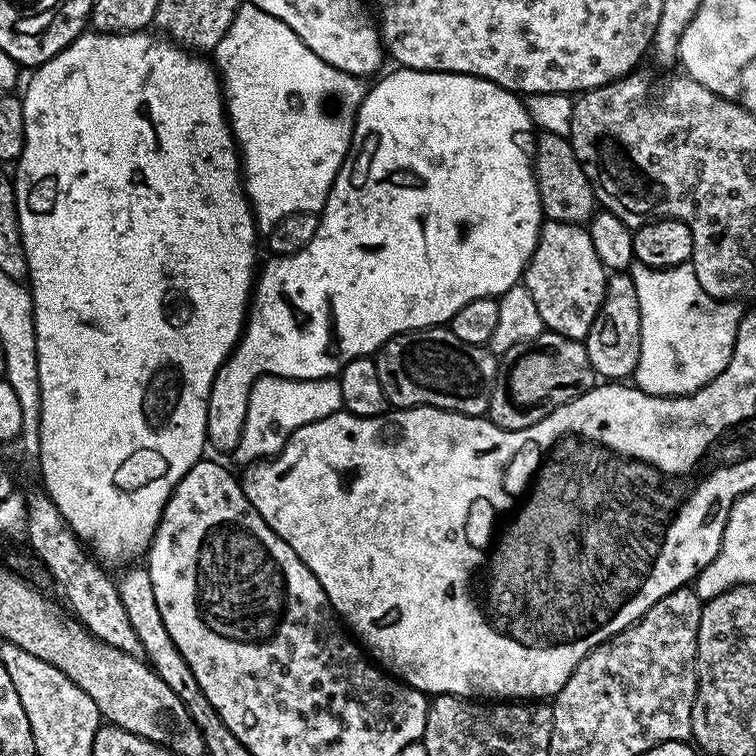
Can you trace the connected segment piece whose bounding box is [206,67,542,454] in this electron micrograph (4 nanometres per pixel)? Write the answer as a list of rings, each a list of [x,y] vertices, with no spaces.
[[[397,67],[396,72],[392,72],[389,76],[381,75],[373,88],[369,87],[364,94],[364,100],[360,104],[360,109],[356,115],[356,130],[352,133],[352,146],[348,150],[348,156],[344,159],[344,164],[340,168],[340,173],[336,175],[336,182],[333,184],[330,194],[324,203],[323,212],[319,213],[320,225],[318,226],[318,234],[314,234],[314,238],[310,238],[310,242],[302,250],[298,250],[289,256],[272,256],[269,264],[259,269],[258,275],[254,280],[254,295],[250,300],[250,311],[246,317],[246,327],[240,337],[240,343],[236,345],[231,356],[225,360],[224,365],[218,370],[218,374],[214,378],[214,382],[210,386],[210,394],[208,395],[208,417],[206,418],[206,430],[208,431],[207,447],[209,449],[217,448],[220,452],[235,453],[240,435],[244,429],[246,422],[246,410],[248,409],[248,395],[252,389],[252,384],[261,376],[281,376],[287,380],[327,380],[339,374],[351,360],[357,360],[363,356],[372,356],[380,351],[380,347],[390,338],[394,338],[403,332],[417,332],[419,328],[435,328],[437,326],[447,325],[454,318],[454,314],[458,314],[458,310],[462,310],[462,306],[466,306],[466,302],[474,302],[474,298],[486,298],[494,296],[499,298],[506,290],[510,290],[513,286],[521,283],[524,269],[528,266],[528,259],[534,254],[536,243],[540,241],[540,225],[542,223],[542,209],[540,206],[540,195],[538,194],[538,186],[536,185],[536,173],[534,171],[534,160],[520,143],[524,140],[524,135],[528,131],[533,131],[534,125],[530,114],[527,113],[525,101],[521,99],[517,93],[506,90],[502,86],[498,86],[494,82],[484,80],[480,76],[463,76],[457,72],[423,72],[422,70],[414,70],[413,68]]]

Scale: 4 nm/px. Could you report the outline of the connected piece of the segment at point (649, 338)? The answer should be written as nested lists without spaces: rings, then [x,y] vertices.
[[[633,263],[630,275],[634,290],[638,290],[638,310],[642,318],[635,387],[651,396],[688,396],[722,374],[736,345],[741,305],[731,300],[715,300],[706,294],[691,263],[676,268],[648,268],[645,264]]]

